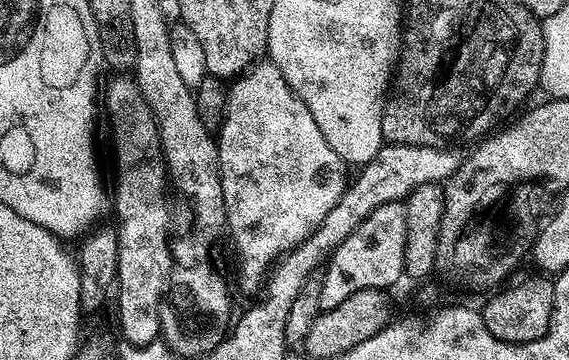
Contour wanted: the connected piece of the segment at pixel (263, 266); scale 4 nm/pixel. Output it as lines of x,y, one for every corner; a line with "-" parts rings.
261,61
250,67
244,75
232,80
227,94
229,103
225,107
225,120
221,123
221,130
216,136
217,162
221,165
221,184
223,185
227,235
233,238
233,247
237,250
237,283
241,286
243,294
253,295
256,291
258,294
262,290
271,268
280,260
281,256
298,247
321,224
323,217
327,217
327,213
331,213
331,209
335,209
339,197
345,192
347,186
347,178
345,179
347,165
335,153
335,149
331,149
331,145
327,145
323,133
319,133
319,125
315,125
315,117
311,117
311,113
303,105
301,99
293,94
283,77
283,73
279,73
279,69
274,63

